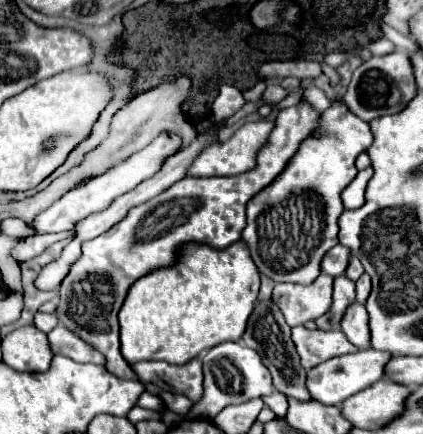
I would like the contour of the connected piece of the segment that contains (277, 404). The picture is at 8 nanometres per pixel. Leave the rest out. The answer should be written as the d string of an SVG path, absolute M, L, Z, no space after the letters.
M274 391L270 397L264 397L262 399L264 403L266 403L266 407L270 407L278 417L284 417L286 415L286 409L288 409L288 401L286 401L286 397L282 395L282 393L278 393L278 391Z

